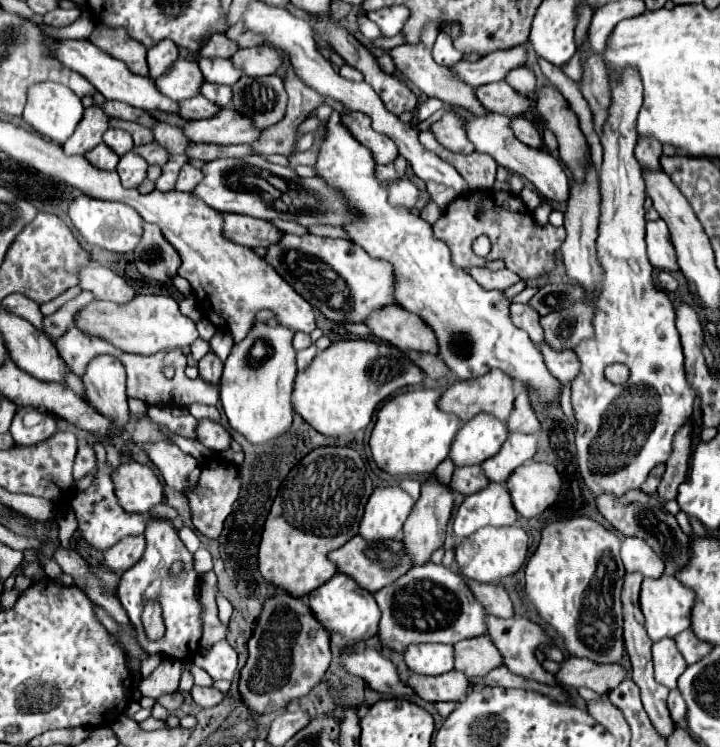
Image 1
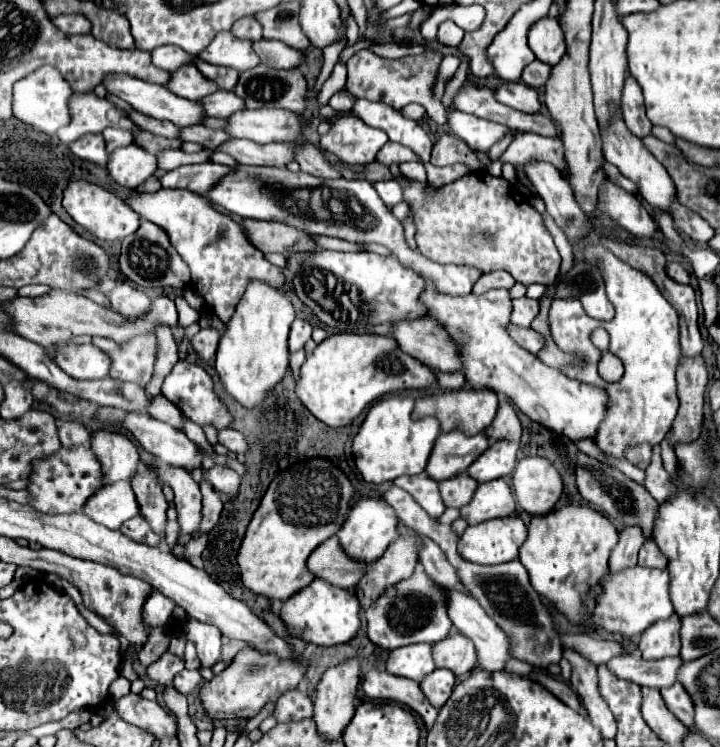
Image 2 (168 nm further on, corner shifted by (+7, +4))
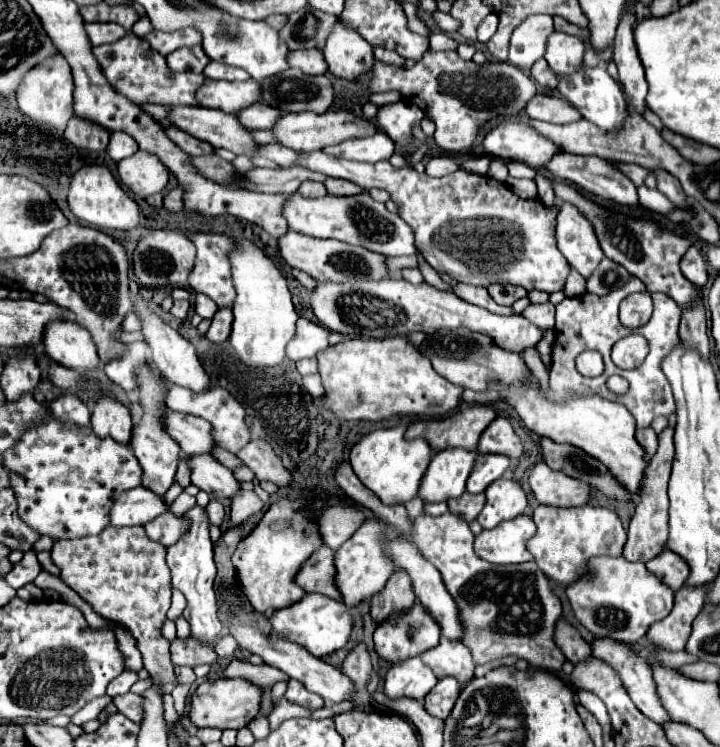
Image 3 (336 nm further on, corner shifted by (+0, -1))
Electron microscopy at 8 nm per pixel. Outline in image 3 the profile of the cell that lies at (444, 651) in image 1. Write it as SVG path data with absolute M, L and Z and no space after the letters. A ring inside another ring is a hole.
M411 657L407 661L391 665L385 677L385 695L387 697L413 697L425 699L425 695L435 687L437 677L421 657Z

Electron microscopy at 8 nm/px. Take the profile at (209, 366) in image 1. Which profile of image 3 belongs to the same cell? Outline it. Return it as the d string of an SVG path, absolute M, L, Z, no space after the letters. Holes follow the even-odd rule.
M219 309L211 321L211 327L209 331L205 333L205 337L211 341L211 343L223 343L229 333L231 333L231 323L233 323L233 313L231 309Z

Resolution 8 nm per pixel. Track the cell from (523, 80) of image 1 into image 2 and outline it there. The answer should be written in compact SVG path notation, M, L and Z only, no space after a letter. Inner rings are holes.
M534 60L532 64L528 64L522 72L522 82L532 86L532 88L540 88L542 84L546 84L546 80L550 78L550 64L542 64L540 60Z

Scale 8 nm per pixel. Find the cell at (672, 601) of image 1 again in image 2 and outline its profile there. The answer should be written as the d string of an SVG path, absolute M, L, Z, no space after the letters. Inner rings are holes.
M626 568L622 572L606 572L606 580L602 580L602 596L598 596L594 606L594 620L598 626L612 634L622 634L626 638L640 636L650 624L656 620L670 618L674 614L674 606L668 594L668 570L654 568Z

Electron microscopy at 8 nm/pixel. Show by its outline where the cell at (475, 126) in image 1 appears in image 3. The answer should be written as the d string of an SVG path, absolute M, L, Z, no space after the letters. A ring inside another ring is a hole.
M563 201L557 213L557 245L571 267L575 267L583 277L593 273L595 265L603 259L597 235L591 221L575 207Z

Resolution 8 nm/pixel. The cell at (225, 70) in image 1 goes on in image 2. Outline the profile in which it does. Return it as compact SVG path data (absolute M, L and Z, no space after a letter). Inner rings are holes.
M230 30L218 32L218 36L214 36L214 40L198 54L198 58L216 66L238 68L240 72L260 64L258 56L252 50L252 42L238 40Z

